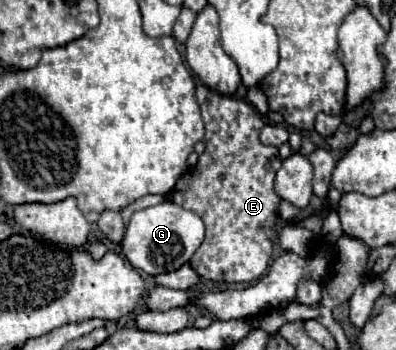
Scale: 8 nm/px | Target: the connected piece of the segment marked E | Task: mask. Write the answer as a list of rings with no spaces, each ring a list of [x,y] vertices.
[[[203,85],[197,87],[195,97],[205,121],[205,153],[199,155],[191,173],[177,181],[167,199],[197,213],[205,223],[205,241],[193,253],[191,267],[211,281],[251,283],[267,271],[277,239],[275,213],[281,199],[273,191],[273,179],[281,167],[279,151],[277,147],[261,145],[259,131],[265,121],[251,103],[221,95]]]

